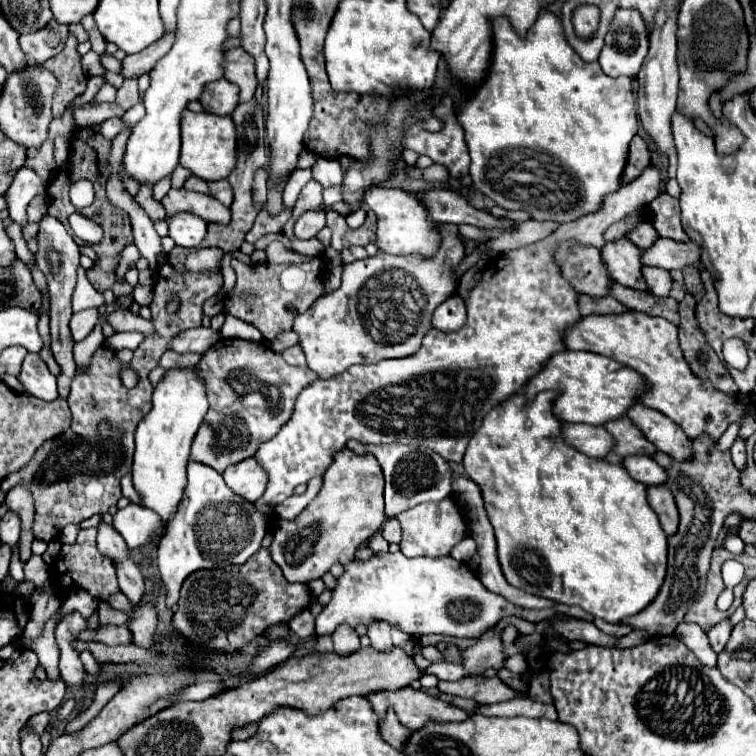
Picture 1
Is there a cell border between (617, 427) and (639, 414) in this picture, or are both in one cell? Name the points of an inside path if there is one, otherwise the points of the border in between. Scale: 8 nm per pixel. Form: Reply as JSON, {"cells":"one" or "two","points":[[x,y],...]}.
{"cells":"two","points":[[626,415],[632,421],[632,424],[637,426],[638,430],[656,446],[657,451]]}

